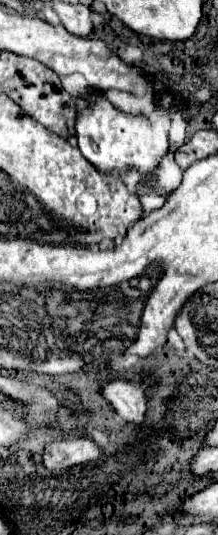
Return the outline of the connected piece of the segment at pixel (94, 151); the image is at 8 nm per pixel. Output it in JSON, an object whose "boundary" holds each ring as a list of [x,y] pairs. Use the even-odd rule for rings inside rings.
{"boundary":[[[102,94],[92,96],[86,110],[78,110],[76,138],[82,156],[100,172],[130,172],[136,170],[144,178],[150,178],[158,168],[162,156],[168,152],[168,128],[170,114],[176,110],[172,98],[164,96],[160,106],[150,116],[132,116],[116,110]]]}

